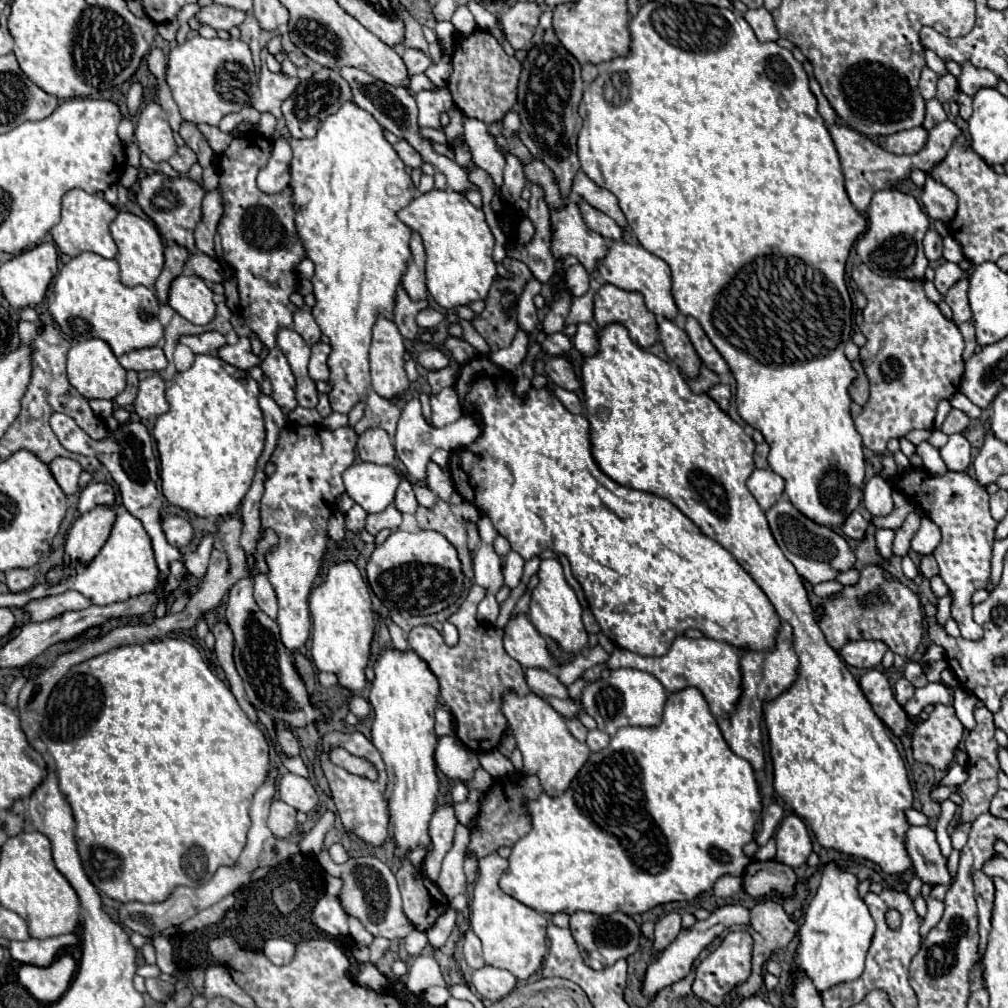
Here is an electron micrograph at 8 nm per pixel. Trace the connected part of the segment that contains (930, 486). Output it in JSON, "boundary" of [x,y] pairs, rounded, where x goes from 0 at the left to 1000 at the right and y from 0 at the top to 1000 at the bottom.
{"boundary":[[[903,463],[885,475],[885,481],[907,501],[911,501],[933,527],[935,537],[927,545],[927,555],[933,563],[933,572],[944,590],[942,612],[950,618],[952,630],[962,636],[974,634],[976,624],[964,614],[964,590],[968,584],[980,582],[984,539],[988,535],[990,517],[982,511],[980,487],[956,467],[938,467],[937,471],[923,471],[919,465]]]}

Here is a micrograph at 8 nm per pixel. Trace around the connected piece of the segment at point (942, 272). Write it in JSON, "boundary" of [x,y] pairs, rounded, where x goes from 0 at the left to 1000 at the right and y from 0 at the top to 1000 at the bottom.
{"boundary":[[[937,259],[937,261],[929,267],[927,283],[929,283],[929,287],[931,287],[935,293],[938,293],[938,289],[940,289],[950,277],[954,277],[954,275],[956,275],[956,269],[954,269],[948,261]]]}

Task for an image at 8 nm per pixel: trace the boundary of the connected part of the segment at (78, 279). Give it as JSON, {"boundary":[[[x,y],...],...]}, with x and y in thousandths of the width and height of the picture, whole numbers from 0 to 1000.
{"boundary":[[[79,251],[65,261],[48,289],[48,307],[62,330],[75,338],[97,334],[105,338],[113,352],[119,354],[131,346],[153,344],[161,336],[157,316],[157,297],[147,285],[123,285],[117,273],[117,261],[95,251]]]}

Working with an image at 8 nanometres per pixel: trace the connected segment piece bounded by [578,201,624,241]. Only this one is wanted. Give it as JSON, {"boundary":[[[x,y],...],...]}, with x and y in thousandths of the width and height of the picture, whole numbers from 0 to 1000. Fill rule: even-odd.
{"boundary":[[[575,199],[573,203],[575,203],[575,207],[577,207],[577,213],[579,213],[581,223],[583,223],[587,229],[595,231],[595,233],[601,235],[601,237],[611,237],[611,239],[617,237],[619,227],[617,227],[609,217],[605,217],[605,215],[599,213],[597,209],[585,205],[581,199]]]}

